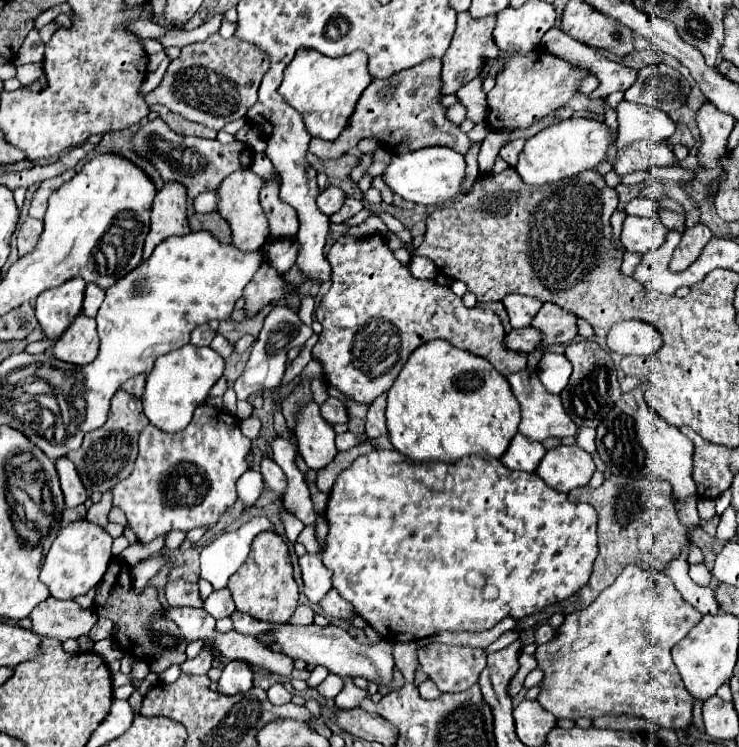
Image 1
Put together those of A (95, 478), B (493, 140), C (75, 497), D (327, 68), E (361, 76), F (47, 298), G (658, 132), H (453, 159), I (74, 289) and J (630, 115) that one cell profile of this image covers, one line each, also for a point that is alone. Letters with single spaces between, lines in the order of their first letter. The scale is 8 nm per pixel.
A
B
C
D E
F I
G J
H

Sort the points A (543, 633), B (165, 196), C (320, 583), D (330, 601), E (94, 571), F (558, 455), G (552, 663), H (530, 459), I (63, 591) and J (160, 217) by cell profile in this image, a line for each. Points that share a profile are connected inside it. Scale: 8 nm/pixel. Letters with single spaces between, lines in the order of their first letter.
A
B J
C
D
E I
F
G
H

